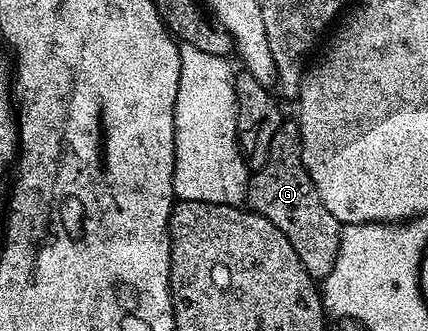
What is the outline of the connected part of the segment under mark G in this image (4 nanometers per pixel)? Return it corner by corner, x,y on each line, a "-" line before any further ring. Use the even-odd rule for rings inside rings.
285,120
277,128
265,164
250,175
245,202
254,213
265,216
265,220
281,228
285,240
289,240
311,278
322,280
333,272
333,264
337,264
341,223
325,204
321,204
321,196
305,168
298,121

